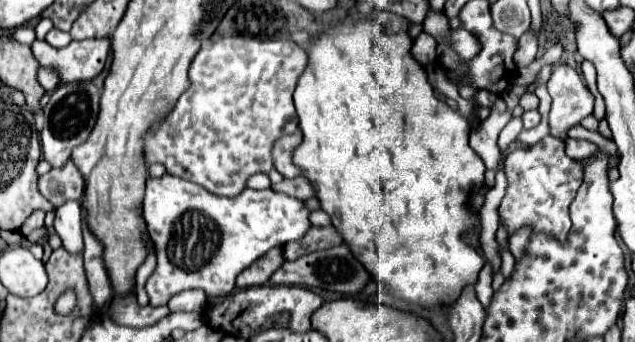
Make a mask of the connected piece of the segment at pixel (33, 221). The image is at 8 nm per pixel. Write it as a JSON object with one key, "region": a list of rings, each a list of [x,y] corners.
{"region":[[[35,210],[35,212],[33,212],[33,214],[23,222],[23,226],[19,228],[19,232],[21,232],[23,236],[29,236],[31,230],[43,226],[43,218],[45,218],[45,212],[43,212],[43,210]]]}

